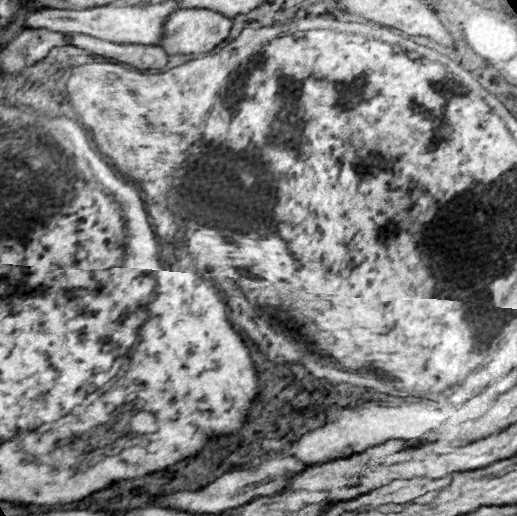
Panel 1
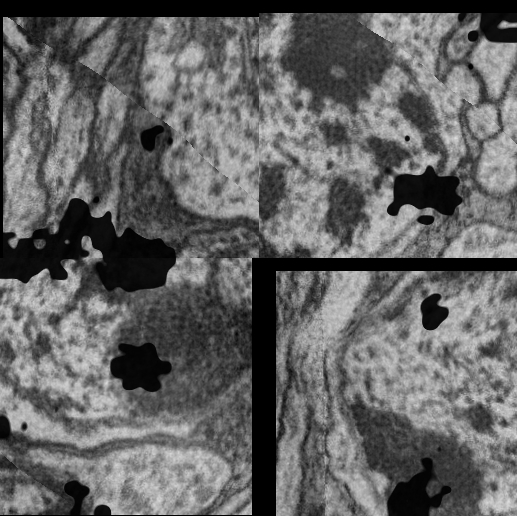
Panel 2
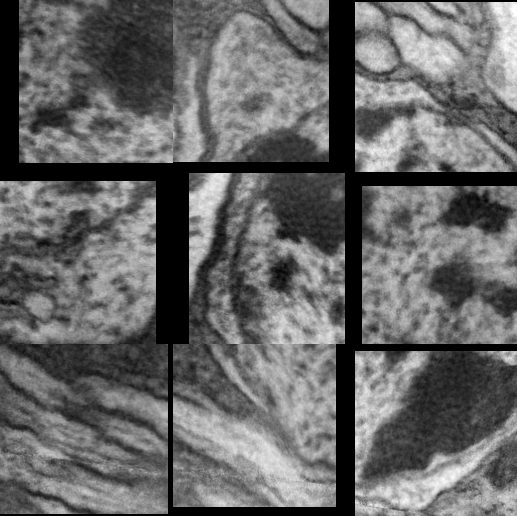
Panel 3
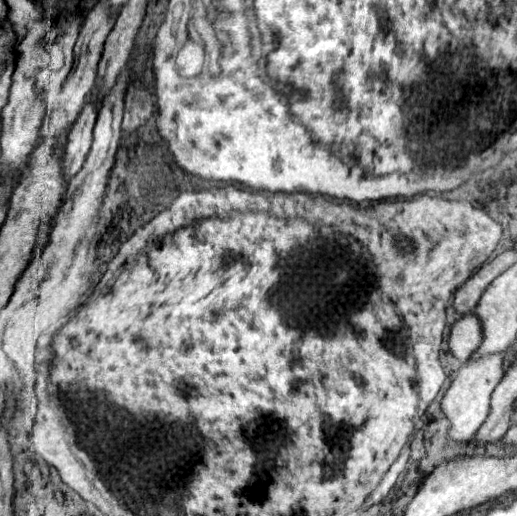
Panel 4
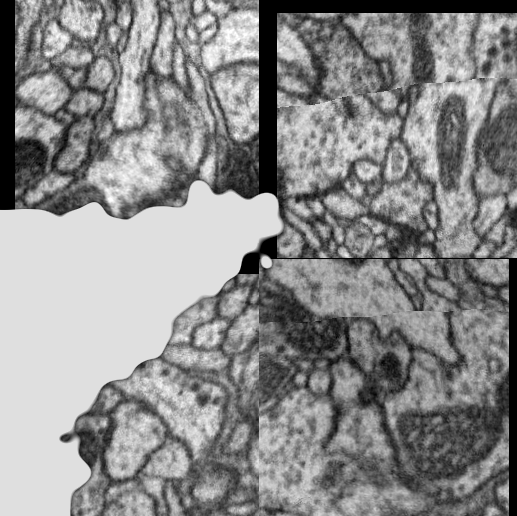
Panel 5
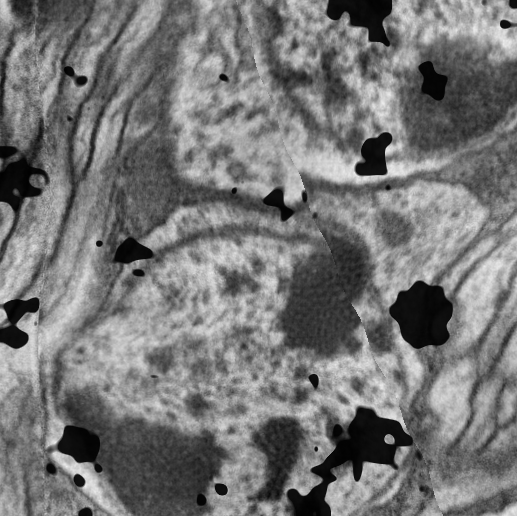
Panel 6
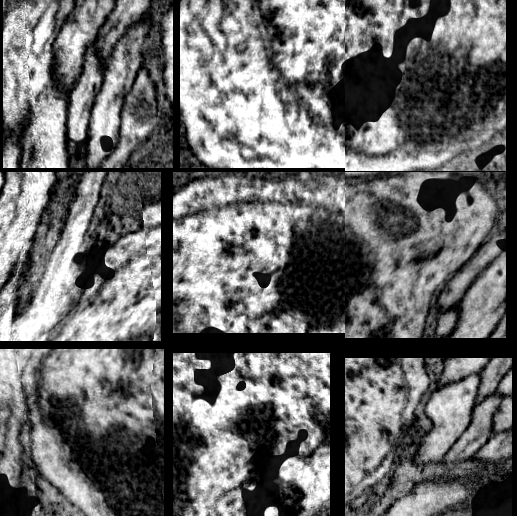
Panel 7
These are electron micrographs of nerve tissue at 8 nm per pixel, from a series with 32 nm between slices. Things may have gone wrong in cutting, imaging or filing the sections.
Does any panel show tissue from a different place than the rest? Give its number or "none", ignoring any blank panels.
5

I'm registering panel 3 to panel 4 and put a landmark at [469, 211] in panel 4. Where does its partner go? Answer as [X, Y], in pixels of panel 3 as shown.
[220, 45]

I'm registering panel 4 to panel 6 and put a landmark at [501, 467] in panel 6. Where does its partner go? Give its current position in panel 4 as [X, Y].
[509, 464]

